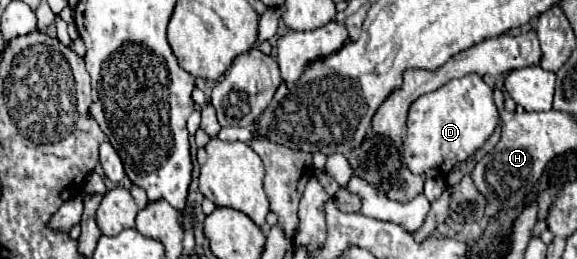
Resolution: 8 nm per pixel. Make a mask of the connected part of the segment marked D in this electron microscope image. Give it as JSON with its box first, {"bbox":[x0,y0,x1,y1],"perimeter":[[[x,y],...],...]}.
{"bbox":[403,74,501,178],"perimeter":[[[467,74],[459,80],[451,80],[435,92],[419,96],[411,104],[407,116],[407,136],[403,142],[403,160],[413,174],[425,174],[427,178],[445,178],[455,164],[473,156],[487,142],[487,138],[499,124],[501,116],[493,102],[493,90],[485,84],[485,80],[479,74]]]}

